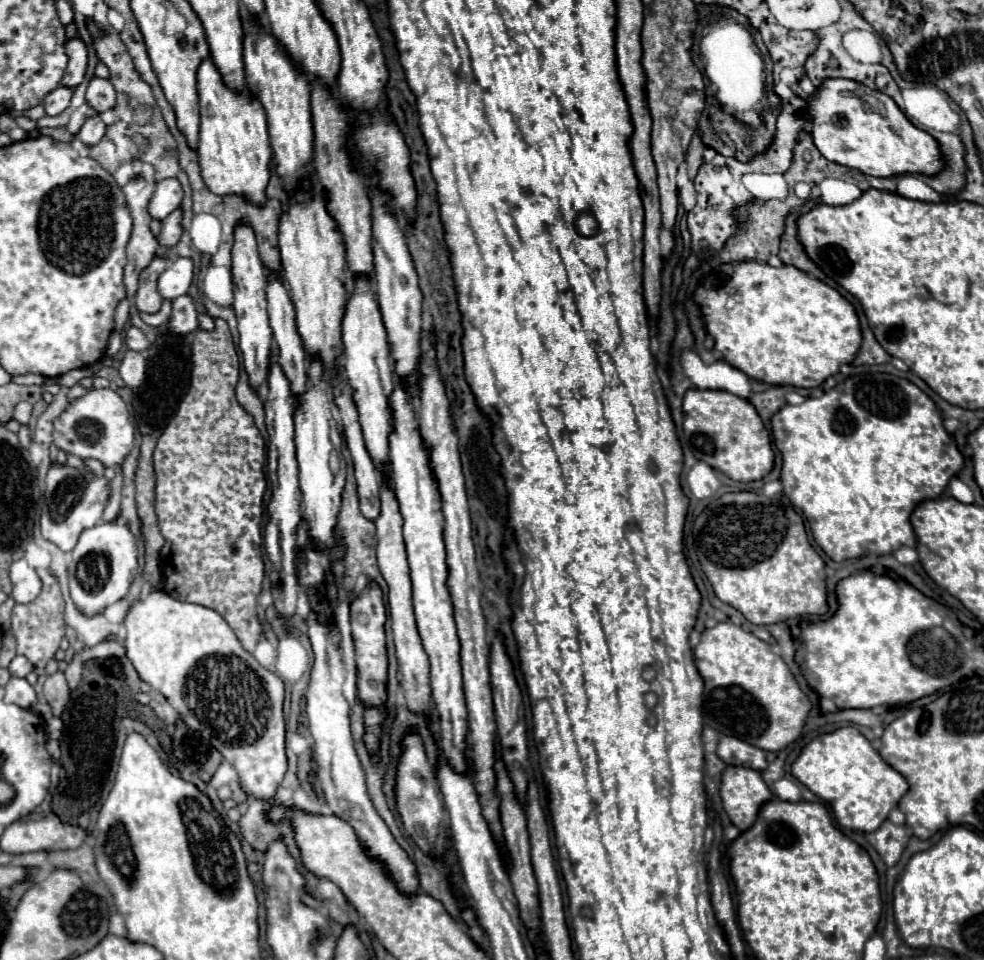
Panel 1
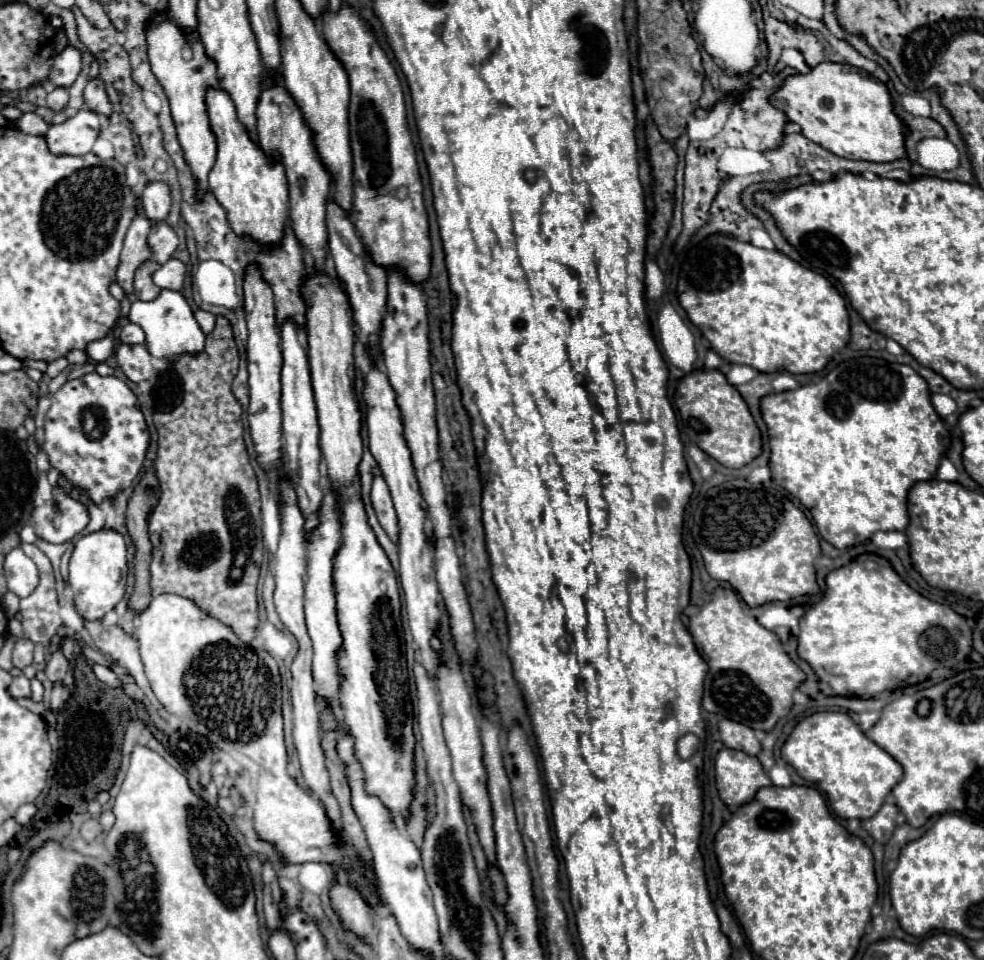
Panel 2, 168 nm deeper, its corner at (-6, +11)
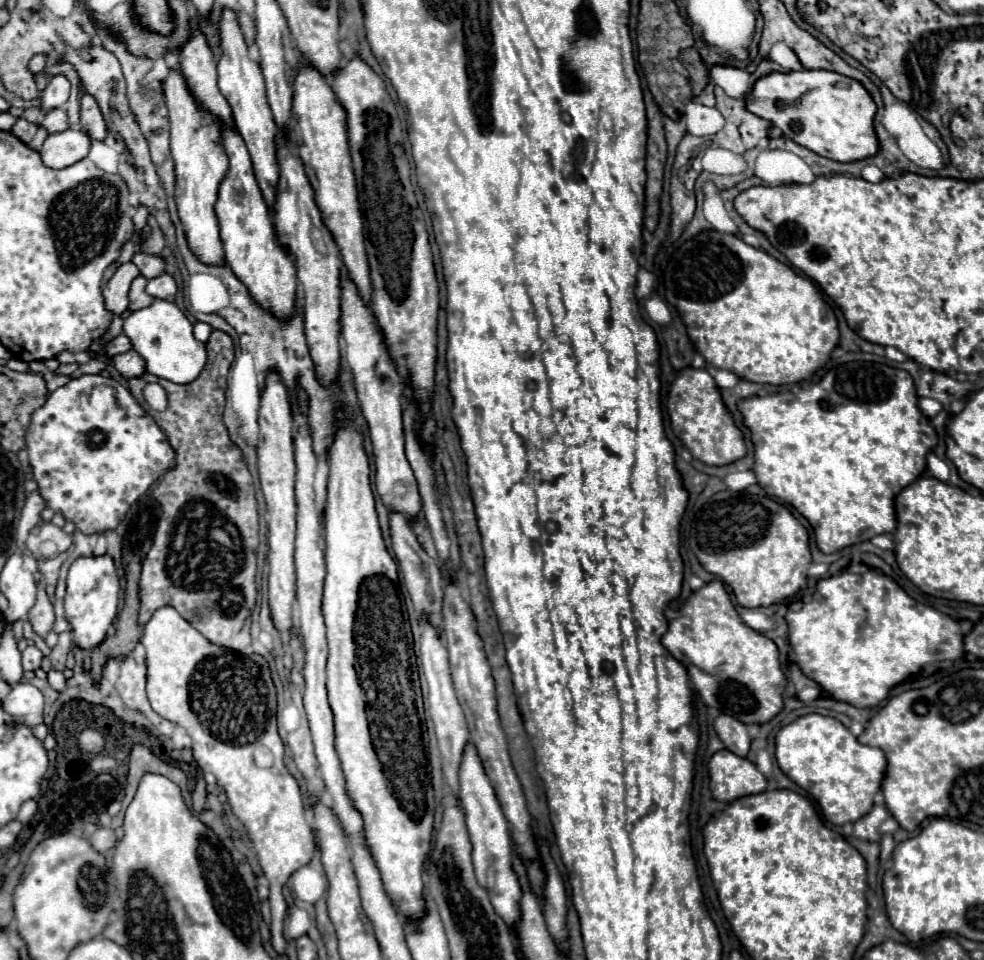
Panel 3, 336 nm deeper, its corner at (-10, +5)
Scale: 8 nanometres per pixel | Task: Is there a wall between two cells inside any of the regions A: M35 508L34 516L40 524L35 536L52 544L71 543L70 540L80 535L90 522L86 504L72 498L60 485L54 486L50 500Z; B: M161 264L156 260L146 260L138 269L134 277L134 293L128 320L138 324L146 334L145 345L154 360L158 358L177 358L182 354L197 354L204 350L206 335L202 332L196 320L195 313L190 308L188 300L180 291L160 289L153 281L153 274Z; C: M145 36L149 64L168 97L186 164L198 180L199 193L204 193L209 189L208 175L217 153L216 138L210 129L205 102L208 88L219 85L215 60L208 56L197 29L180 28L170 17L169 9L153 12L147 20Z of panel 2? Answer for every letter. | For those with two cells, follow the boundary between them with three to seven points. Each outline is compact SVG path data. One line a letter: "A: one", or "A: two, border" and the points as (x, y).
A: one
B: two, border (161, 289), (159, 294), (151, 300), (138, 298), (134, 300)
C: one

